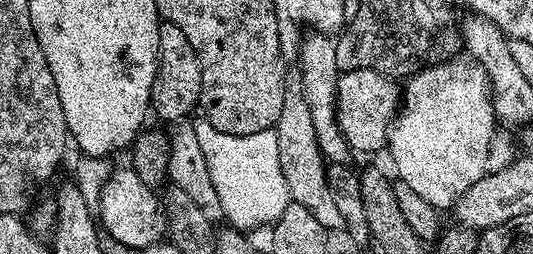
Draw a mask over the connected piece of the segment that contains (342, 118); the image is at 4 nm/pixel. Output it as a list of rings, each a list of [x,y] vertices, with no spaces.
[[[347,70],[337,79],[337,123],[350,151],[373,154],[387,146],[389,127],[399,113],[399,86],[387,74],[374,70]]]

